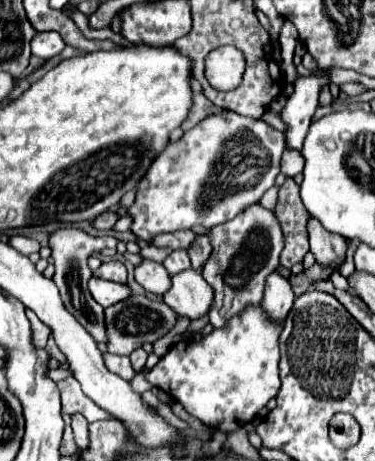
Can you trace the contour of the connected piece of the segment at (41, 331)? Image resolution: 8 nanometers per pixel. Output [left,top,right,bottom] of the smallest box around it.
[26,311,52,347]

